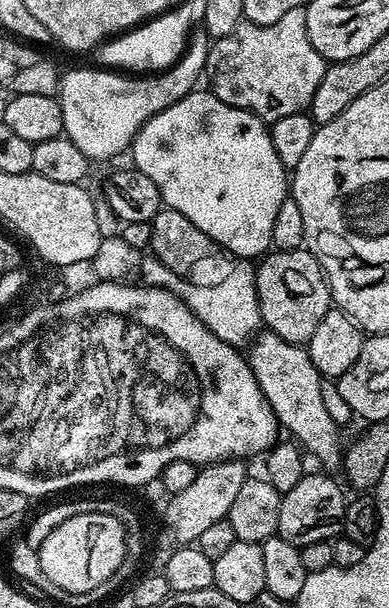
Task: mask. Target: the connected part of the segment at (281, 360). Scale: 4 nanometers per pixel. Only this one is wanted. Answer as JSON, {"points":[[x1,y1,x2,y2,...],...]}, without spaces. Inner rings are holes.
{"points":[[264,330,251,341,246,359,266,402,270,402,274,410,279,427,283,431,285,428,288,431,285,433,295,440,311,459,313,456,314,459,321,460,328,468,334,467,335,464,337,467,342,460,342,428,326,411,322,399,322,377,314,362,310,362,307,347,286,342,286,338,278,338,278,334]]}

